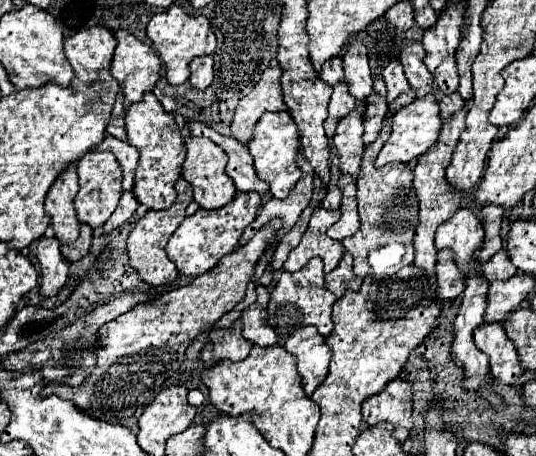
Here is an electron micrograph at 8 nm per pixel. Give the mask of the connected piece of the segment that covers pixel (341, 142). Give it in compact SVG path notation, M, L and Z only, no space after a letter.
M354 110L338 122L336 134L332 138L332 142L338 150L338 156L340 156L340 172L350 174L354 180L358 178L362 152L364 152L362 132L364 132L362 114Z

